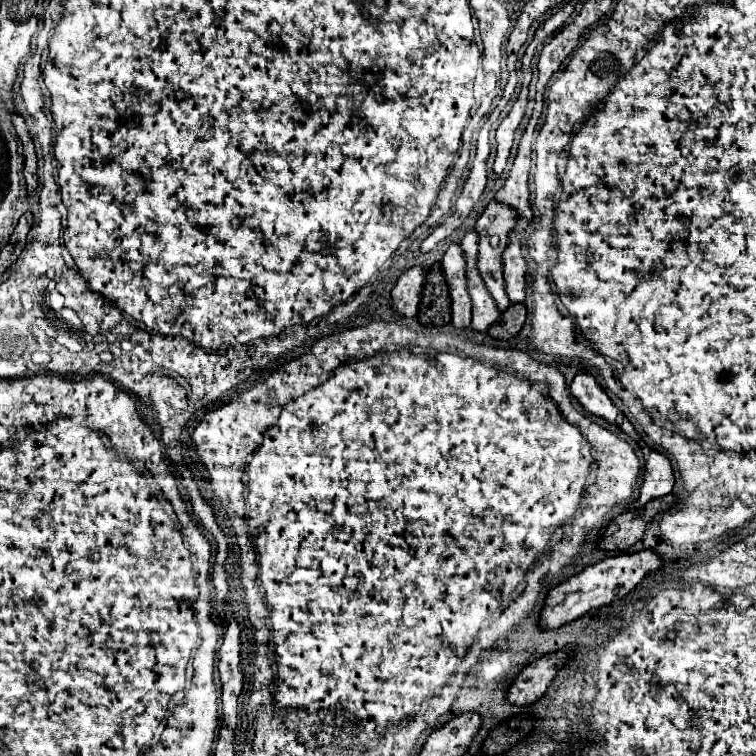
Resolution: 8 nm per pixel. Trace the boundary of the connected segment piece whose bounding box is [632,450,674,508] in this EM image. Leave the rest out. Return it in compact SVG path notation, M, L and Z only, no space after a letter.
M650 450L648 460L646 460L644 484L640 488L640 498L632 504L632 508L640 508L652 498L660 498L660 496L670 494L672 486L674 486L674 474L672 474L670 458L664 456L662 452Z

